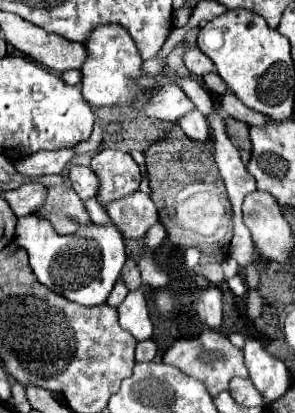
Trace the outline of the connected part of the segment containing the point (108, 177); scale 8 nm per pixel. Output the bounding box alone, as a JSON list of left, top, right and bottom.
[92,149,142,205]

